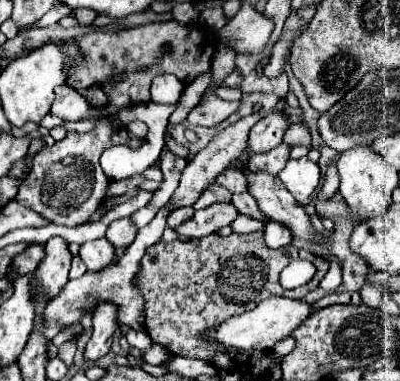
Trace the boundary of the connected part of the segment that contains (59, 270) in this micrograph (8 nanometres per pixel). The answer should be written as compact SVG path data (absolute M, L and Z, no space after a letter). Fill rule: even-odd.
M51 237L45 243L45 259L37 267L37 279L39 285L45 289L45 293L59 293L59 289L67 283L67 273L71 267L71 253L69 243L63 241L63 237Z

